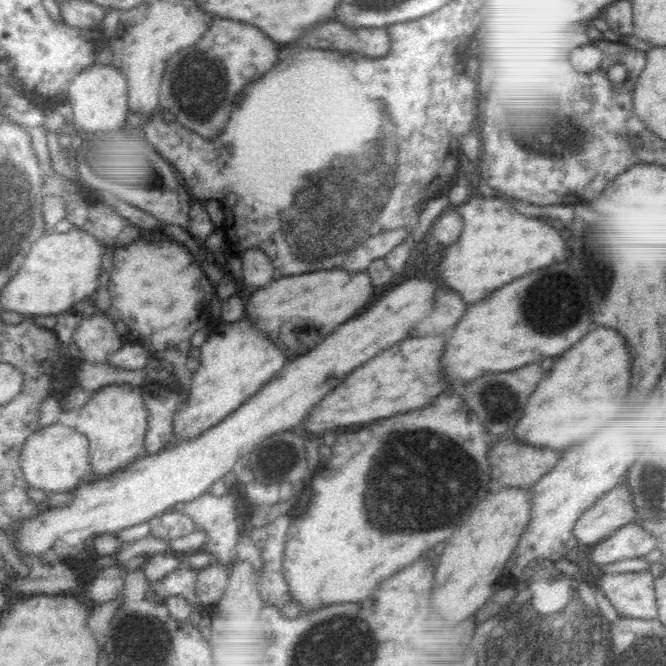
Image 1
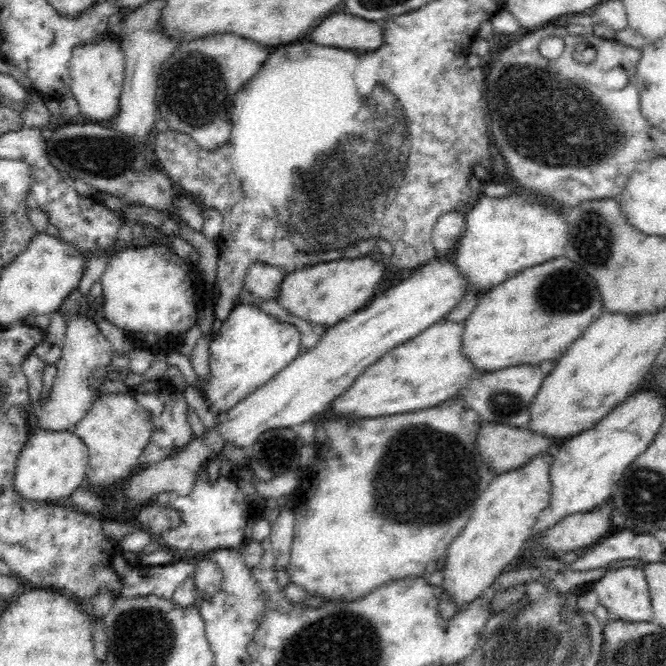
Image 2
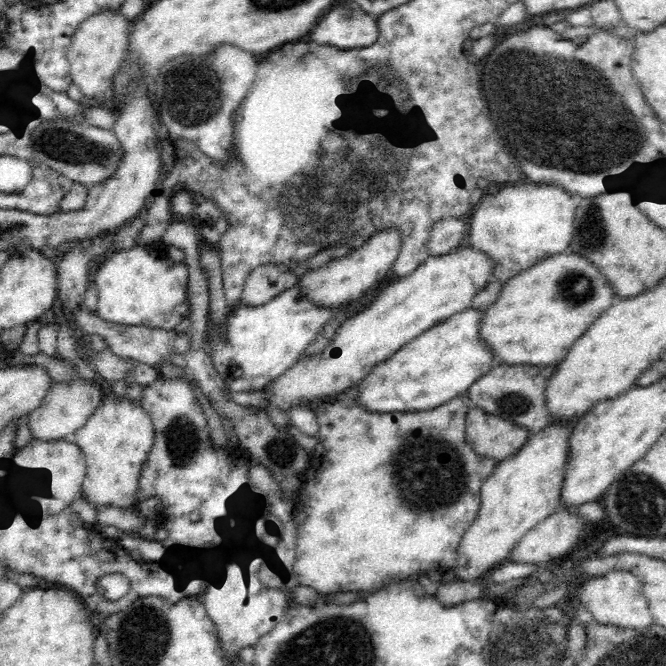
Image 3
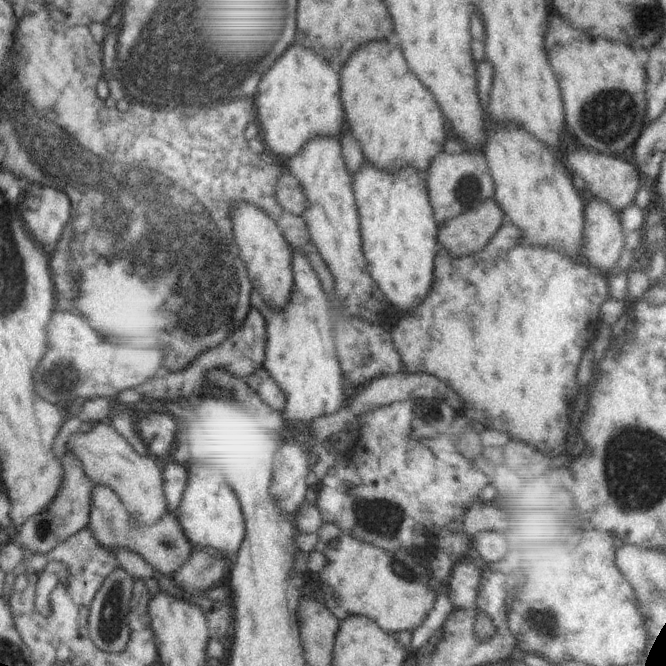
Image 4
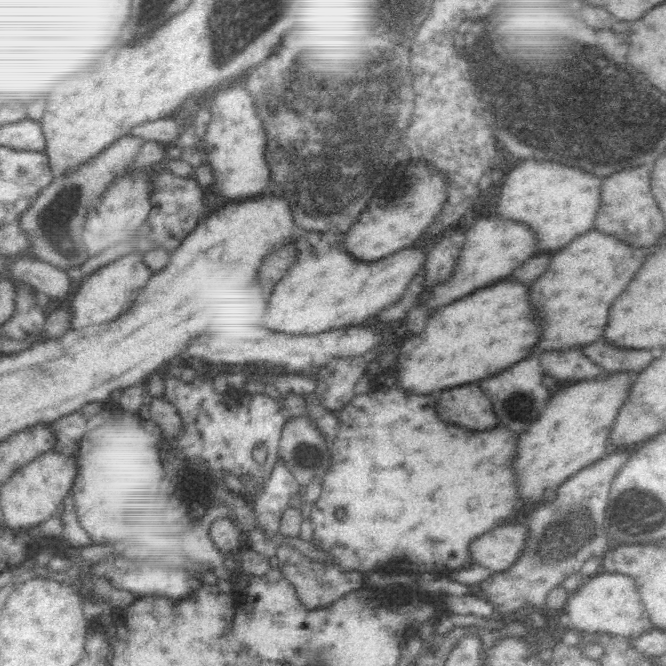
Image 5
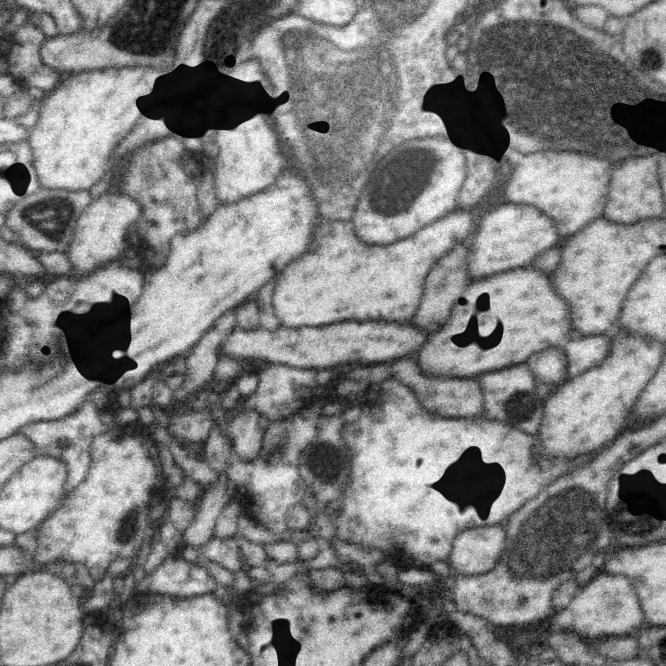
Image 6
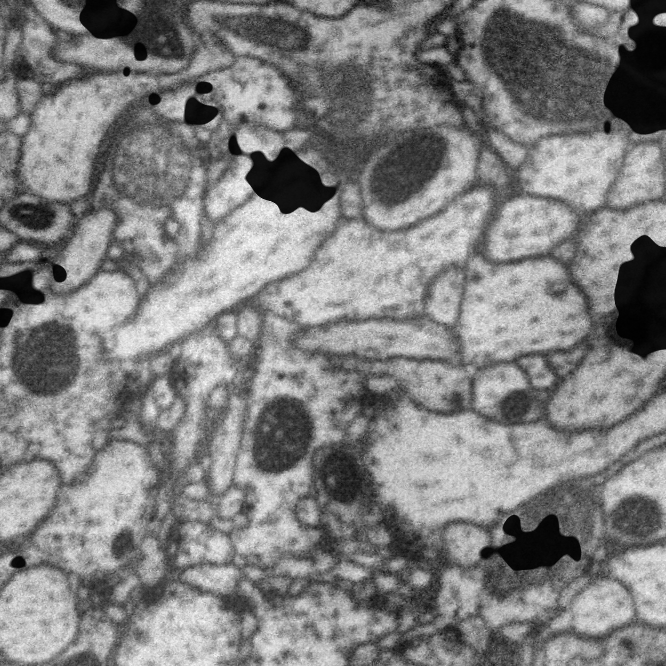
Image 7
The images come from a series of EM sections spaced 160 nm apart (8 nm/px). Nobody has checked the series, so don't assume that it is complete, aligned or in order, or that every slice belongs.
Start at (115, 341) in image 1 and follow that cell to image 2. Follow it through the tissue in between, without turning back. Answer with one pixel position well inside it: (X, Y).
(85, 350)

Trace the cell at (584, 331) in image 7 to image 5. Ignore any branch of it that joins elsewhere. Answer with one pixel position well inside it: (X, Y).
(495, 328)

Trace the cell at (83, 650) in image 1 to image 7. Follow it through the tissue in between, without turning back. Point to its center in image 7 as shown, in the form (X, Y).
(35, 617)

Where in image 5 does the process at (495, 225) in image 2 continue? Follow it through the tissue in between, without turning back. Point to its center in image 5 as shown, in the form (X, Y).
(560, 203)

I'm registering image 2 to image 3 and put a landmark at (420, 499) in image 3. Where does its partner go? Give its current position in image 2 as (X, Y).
(420, 499)

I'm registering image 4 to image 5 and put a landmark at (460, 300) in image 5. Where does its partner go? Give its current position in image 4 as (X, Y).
(350, 203)

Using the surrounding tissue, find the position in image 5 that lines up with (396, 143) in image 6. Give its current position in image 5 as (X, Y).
(396, 143)

